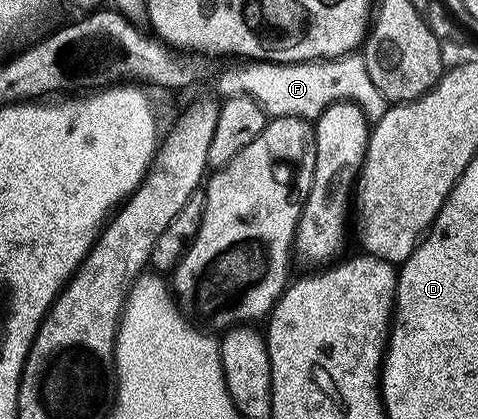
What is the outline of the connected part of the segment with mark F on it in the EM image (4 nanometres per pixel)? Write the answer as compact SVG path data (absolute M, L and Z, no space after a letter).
M360 53L343 54L339 58L313 62L275 63L262 60L249 62L229 70L224 69L215 85L220 97L246 95L254 99L268 117L297 117L314 120L325 107L335 102L357 102L369 124L381 120L389 105L368 76L368 69Z

